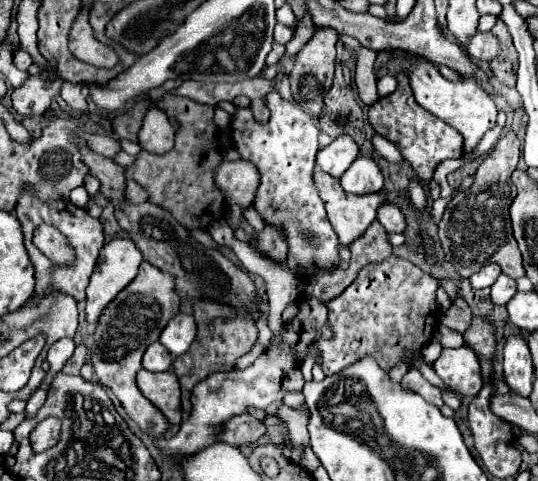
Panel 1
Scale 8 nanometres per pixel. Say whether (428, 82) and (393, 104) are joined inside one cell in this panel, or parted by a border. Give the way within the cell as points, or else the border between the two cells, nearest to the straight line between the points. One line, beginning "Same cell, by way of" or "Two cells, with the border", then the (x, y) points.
Two cells, with the border (407, 71), (416, 101), (426, 111), (429, 111), (432, 115), (442, 119), (442, 121), (445, 121), (448, 125), (462, 133), (465, 154)

